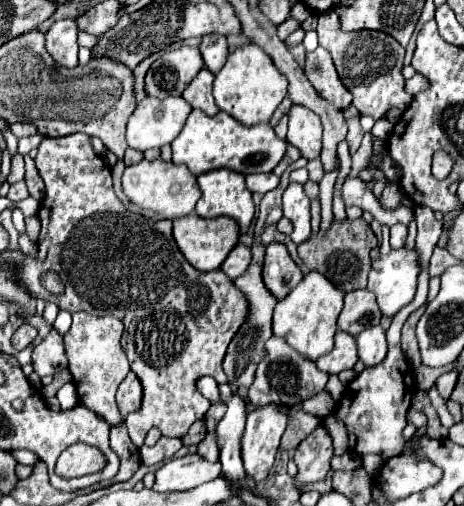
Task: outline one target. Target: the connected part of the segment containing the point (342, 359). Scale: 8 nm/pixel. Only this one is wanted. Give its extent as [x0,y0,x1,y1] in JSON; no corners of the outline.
[317,330,357,374]

